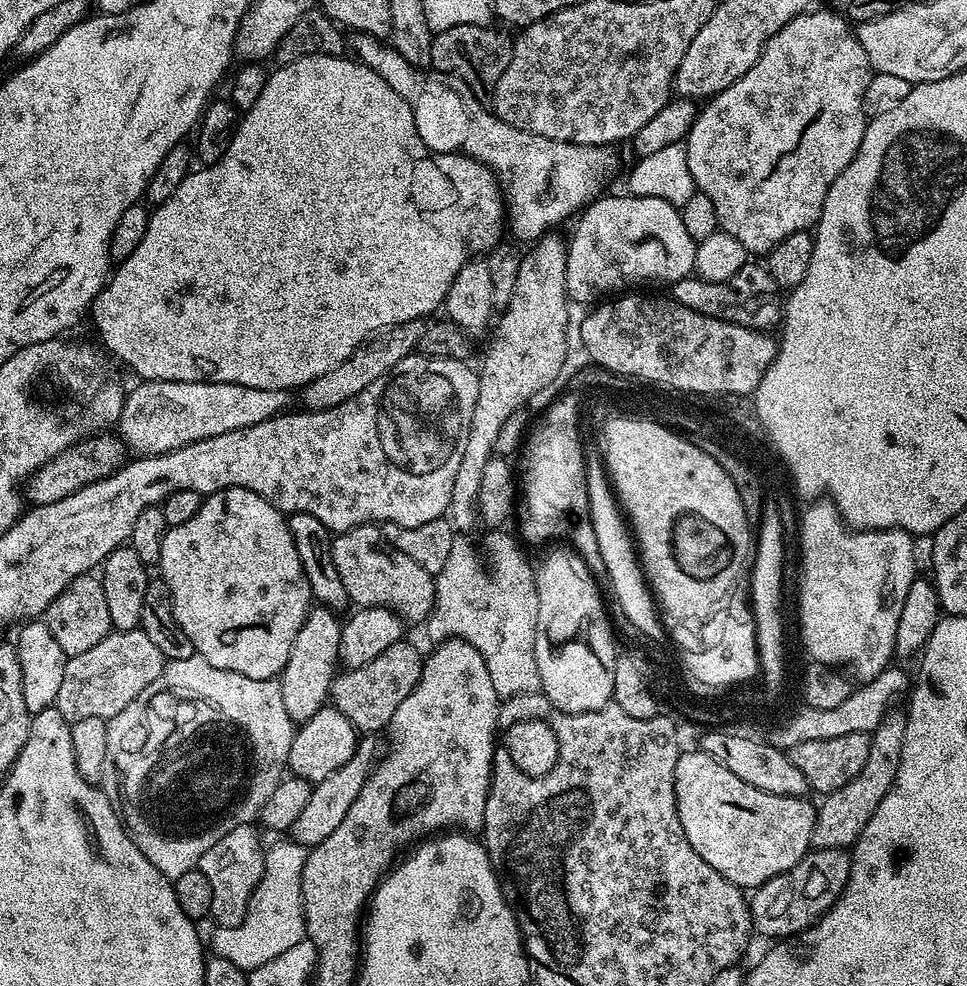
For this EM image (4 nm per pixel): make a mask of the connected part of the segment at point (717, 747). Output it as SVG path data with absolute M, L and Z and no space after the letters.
M708 730L698 744L699 751L710 754L730 774L738 774L742 782L750 782L758 790L766 790L770 794L782 794L783 796L802 796L807 797L810 789L806 774L790 762L787 751L776 748L774 745L765 742L763 739L751 740L748 736L739 736L736 732L716 732L720 730Z

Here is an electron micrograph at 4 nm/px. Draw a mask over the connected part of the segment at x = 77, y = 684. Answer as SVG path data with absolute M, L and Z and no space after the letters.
M141 627L134 630L115 630L109 632L98 646L86 650L82 654L67 657L62 670L62 683L58 689L55 707L71 723L78 723L84 718L95 717L106 721L122 714L134 698L162 674L165 666L162 650L146 638Z

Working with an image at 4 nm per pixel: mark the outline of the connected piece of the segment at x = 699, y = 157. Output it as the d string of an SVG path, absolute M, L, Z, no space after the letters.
M820 6L786 22L766 42L758 62L699 109L688 131L686 162L697 189L714 202L719 231L738 238L750 254L767 254L782 238L815 225L834 178L850 166L864 137L862 94L874 73L853 25L840 16Z

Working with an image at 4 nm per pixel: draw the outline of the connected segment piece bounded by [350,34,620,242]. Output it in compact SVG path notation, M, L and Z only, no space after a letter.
M356 34L351 37L350 48L354 51L355 59L359 60L360 63L364 64L370 70L374 70L380 75L389 86L394 90L394 94L398 94L405 100L406 103L412 108L414 114L414 126L416 127L416 133L418 138L422 138L422 142L430 149L431 152L459 152L465 156L474 158L475 160L481 160L488 168L492 169L496 173L501 185L502 195L506 201L506 216L510 221L510 232L513 232L520 240L528 240L527 242L535 242L540 239L541 236L545 235L555 224L560 223L566 219L567 216L575 217L577 213L581 211L585 206L592 203L593 200L597 199L605 191L604 188L608 184L608 179L615 174L620 168L620 160L616 157L617 149L615 147L606 144L575 144L574 142L562 142L561 140L555 140L554 138L542 138L538 134L530 134L526 130L518 130L518 126L510 126L510 122L502 122L500 117L496 115L495 111L483 108L481 97L477 96L476 93L470 90L470 86L466 86L466 82L462 82L462 78L457 76L451 76L445 72L437 72L435 70L429 71L427 74L422 74L421 69L416 68L410 62L406 62L406 58L398 52L396 48L393 48L391 43L385 42L383 39L366 36L363 34Z

